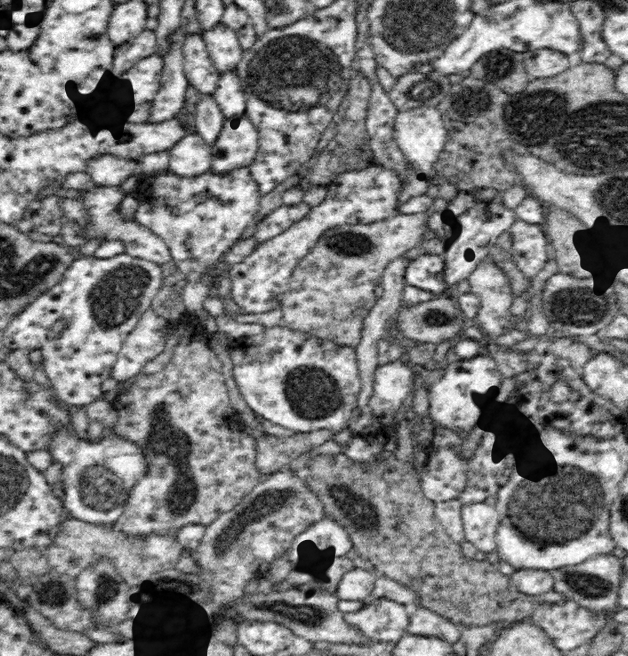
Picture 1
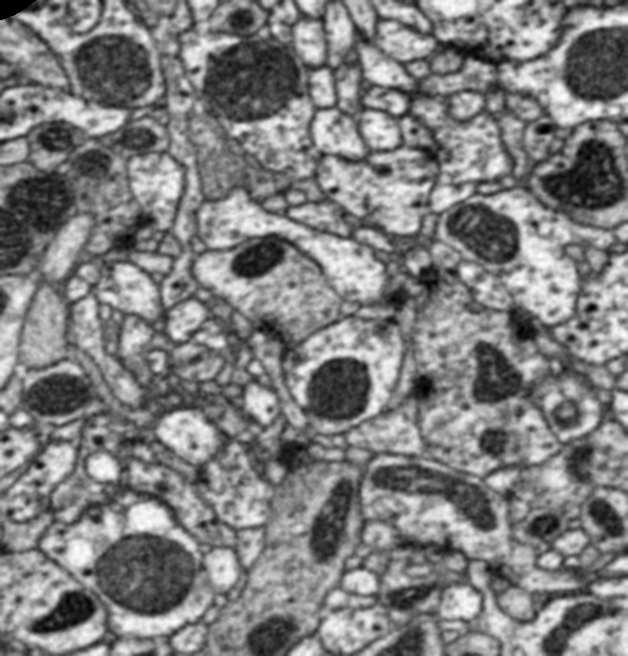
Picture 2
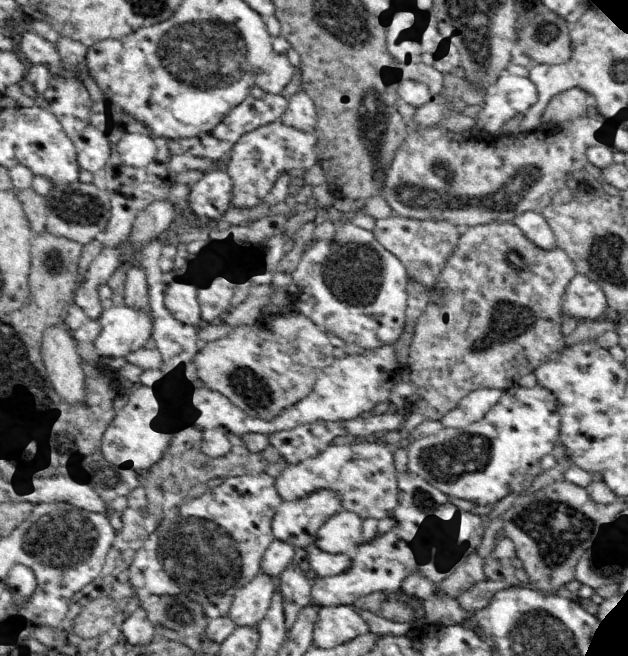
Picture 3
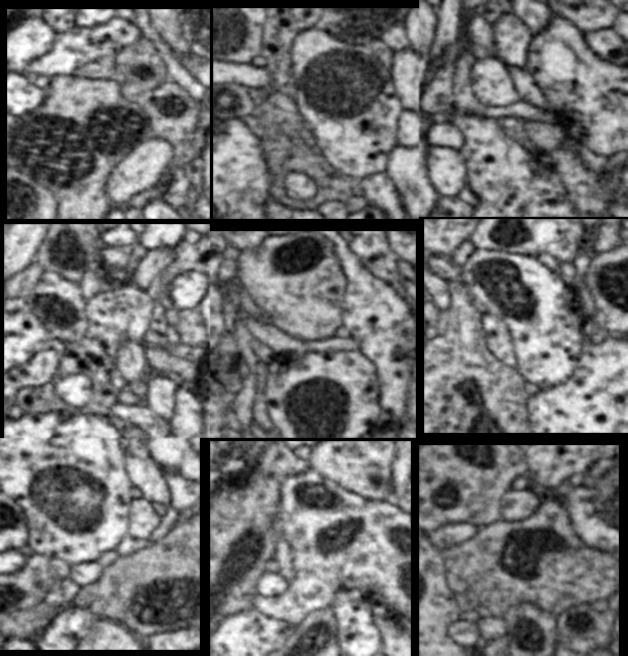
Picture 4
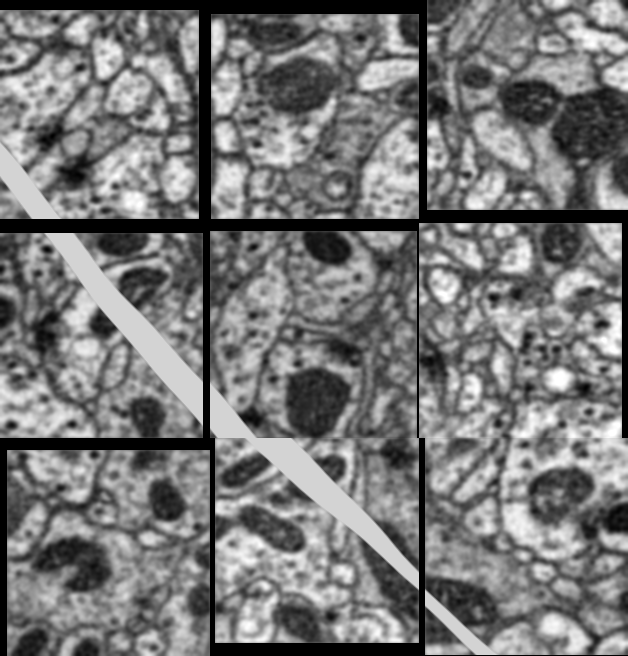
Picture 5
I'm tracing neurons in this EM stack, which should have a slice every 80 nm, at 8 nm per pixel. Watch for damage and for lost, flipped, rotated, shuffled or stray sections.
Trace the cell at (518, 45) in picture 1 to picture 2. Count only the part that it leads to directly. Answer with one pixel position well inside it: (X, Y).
(18, 110)

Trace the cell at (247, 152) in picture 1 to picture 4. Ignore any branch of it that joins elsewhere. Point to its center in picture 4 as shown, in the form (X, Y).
(410, 167)

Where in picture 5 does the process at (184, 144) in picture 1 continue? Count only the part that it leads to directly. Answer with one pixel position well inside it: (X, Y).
(178, 174)

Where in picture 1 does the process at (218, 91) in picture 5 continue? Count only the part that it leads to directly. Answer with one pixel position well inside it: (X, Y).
(222, 48)

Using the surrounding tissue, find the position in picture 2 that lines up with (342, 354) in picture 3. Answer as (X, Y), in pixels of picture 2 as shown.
(348, 309)

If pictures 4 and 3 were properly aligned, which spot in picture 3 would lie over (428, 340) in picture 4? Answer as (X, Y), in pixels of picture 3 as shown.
(415, 371)

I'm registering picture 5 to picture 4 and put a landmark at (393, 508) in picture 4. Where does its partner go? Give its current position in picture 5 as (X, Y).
(223, 499)

